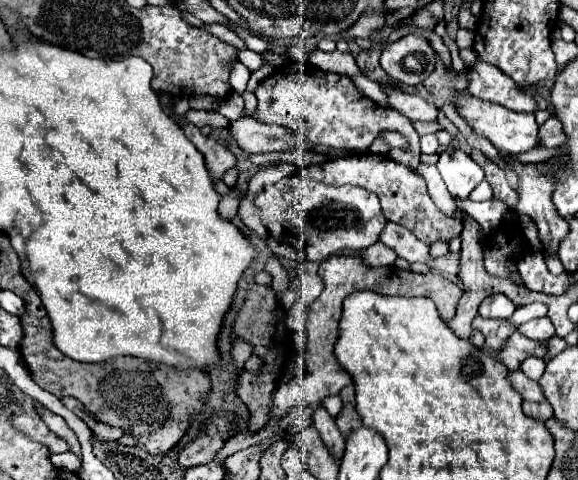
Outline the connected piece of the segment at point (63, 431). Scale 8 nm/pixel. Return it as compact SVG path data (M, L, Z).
M41 408L41 410L43 410L43 422L49 426L49 430L51 430L51 432L55 432L61 440L65 440L65 442L69 444L69 450L71 450L71 452L75 452L75 456L83 458L83 456L81 456L81 444L79 444L79 440L77 440L77 436L75 436L75 432L67 426L67 422L65 422L61 416L57 416L57 414L49 412L47 408Z

